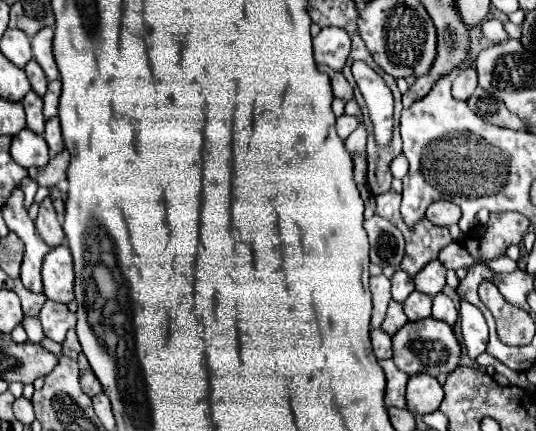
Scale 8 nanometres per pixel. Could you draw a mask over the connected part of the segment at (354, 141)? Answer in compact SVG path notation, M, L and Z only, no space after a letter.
M360 125L348 139L346 139L346 149L350 155L356 153L364 153L366 151L366 129L364 125Z

